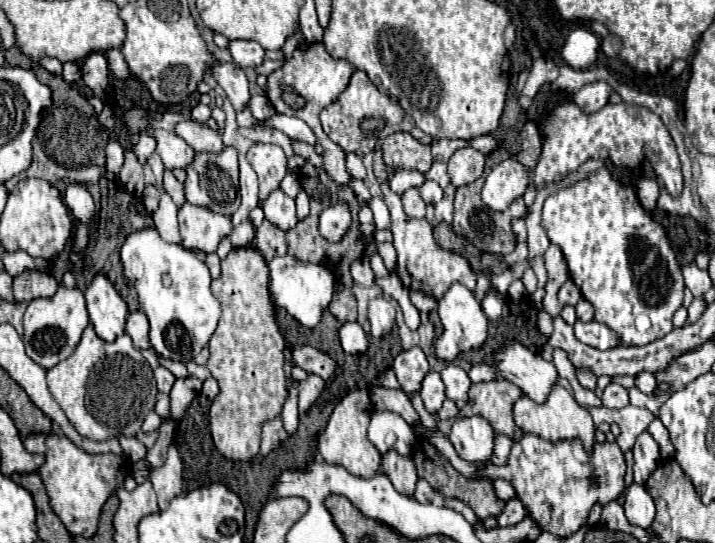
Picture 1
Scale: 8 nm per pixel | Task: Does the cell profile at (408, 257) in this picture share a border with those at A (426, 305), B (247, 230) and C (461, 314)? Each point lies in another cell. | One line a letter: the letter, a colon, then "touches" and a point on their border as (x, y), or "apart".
A: touches (424, 293)
B: apart
C: touches (453, 284)

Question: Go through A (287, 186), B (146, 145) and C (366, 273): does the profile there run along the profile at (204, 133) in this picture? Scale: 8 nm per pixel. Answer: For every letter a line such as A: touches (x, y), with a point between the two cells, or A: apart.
A: apart
B: apart
C: apart

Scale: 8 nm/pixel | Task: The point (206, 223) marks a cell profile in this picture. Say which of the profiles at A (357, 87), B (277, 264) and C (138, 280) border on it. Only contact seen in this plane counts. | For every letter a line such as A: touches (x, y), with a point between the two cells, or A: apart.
A: apart
B: apart
C: touches (187, 248)

